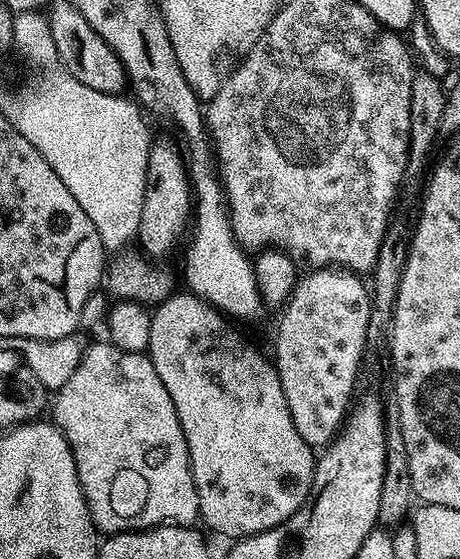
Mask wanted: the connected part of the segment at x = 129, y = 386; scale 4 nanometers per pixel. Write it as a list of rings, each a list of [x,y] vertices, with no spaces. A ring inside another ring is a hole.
[[[108,340],[97,342],[94,346],[86,345],[78,368],[67,384],[56,391],[54,398],[57,399],[51,402],[52,421],[63,432],[75,456],[79,484],[83,488],[89,514],[94,527],[102,535],[152,530],[155,526],[166,524],[192,527],[198,521],[201,509],[193,469],[185,464],[189,460],[187,440],[183,436],[175,404],[171,396],[167,396],[167,388],[163,388],[163,380],[159,380],[159,372],[155,372],[155,364],[148,353],[123,352]],[[157,454],[165,454],[161,458],[165,466],[153,463]],[[173,454],[177,454],[181,466],[173,466],[177,462]]]

